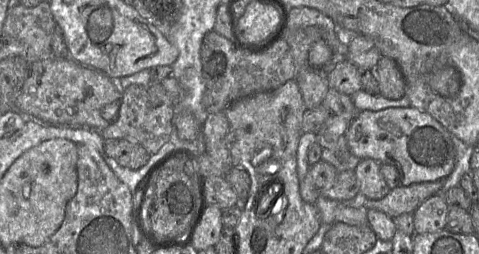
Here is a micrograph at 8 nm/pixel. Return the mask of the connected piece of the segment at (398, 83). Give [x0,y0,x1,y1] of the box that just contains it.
[374,58,406,99]

